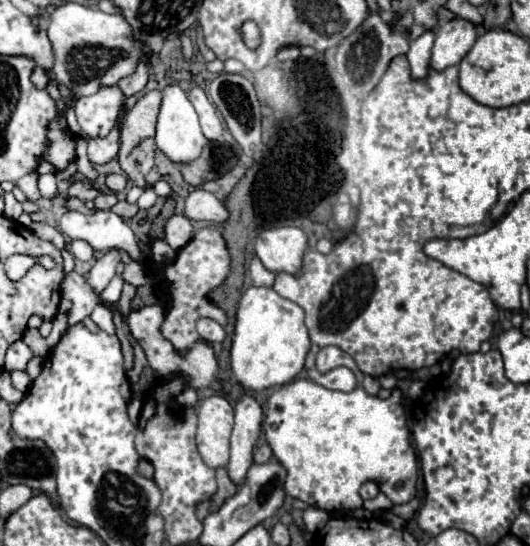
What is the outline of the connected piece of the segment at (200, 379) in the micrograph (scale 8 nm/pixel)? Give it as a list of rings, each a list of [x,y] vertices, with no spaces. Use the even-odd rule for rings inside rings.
[[[146,305],[142,309],[132,309],[128,315],[124,315],[124,323],[130,329],[132,337],[140,343],[140,347],[146,353],[148,365],[160,373],[162,377],[172,377],[172,375],[184,375],[186,383],[192,385],[194,389],[214,389],[220,391],[222,385],[216,379],[216,371],[218,371],[218,363],[214,359],[214,351],[210,345],[206,345],[204,341],[198,341],[192,349],[186,351],[186,355],[178,355],[174,353],[174,347],[170,345],[170,341],[166,341],[160,333],[160,325],[164,321],[164,307],[162,305]]]

